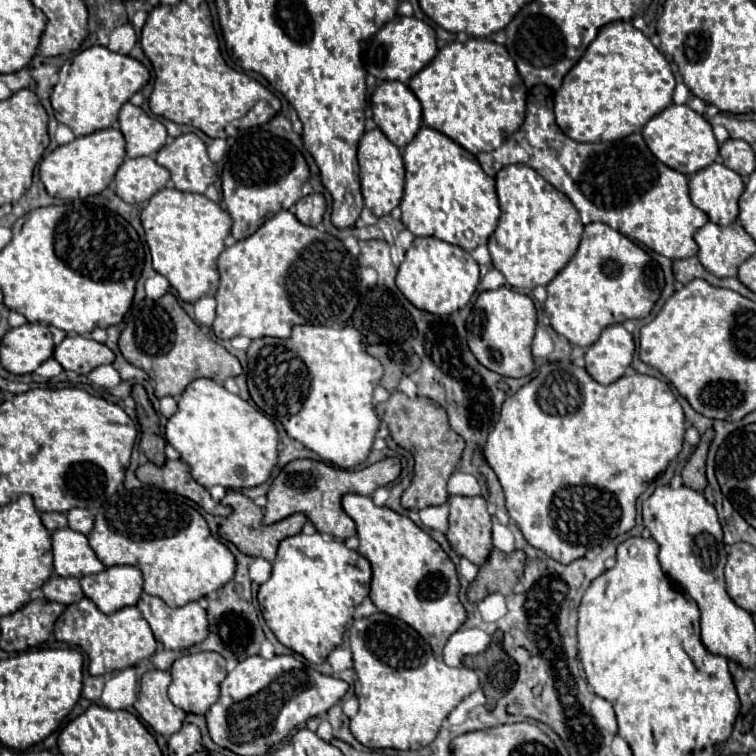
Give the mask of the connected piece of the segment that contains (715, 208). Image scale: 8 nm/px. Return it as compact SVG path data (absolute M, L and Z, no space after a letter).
M710 164L690 176L690 198L704 210L710 222L728 226L738 218L738 198L744 192L742 178L724 164Z

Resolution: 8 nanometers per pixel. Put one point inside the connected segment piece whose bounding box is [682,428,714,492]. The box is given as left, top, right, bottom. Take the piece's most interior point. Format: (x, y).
(694, 474)

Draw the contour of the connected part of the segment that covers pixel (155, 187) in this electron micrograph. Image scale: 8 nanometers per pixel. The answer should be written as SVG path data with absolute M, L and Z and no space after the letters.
M126 158L118 168L114 186L124 202L146 202L170 180L170 172L156 164L154 158Z

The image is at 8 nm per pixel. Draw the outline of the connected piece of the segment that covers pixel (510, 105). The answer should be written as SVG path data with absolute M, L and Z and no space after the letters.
M486 38L446 44L436 58L410 78L408 86L422 102L424 122L472 154L496 150L526 116L526 86L506 46Z

